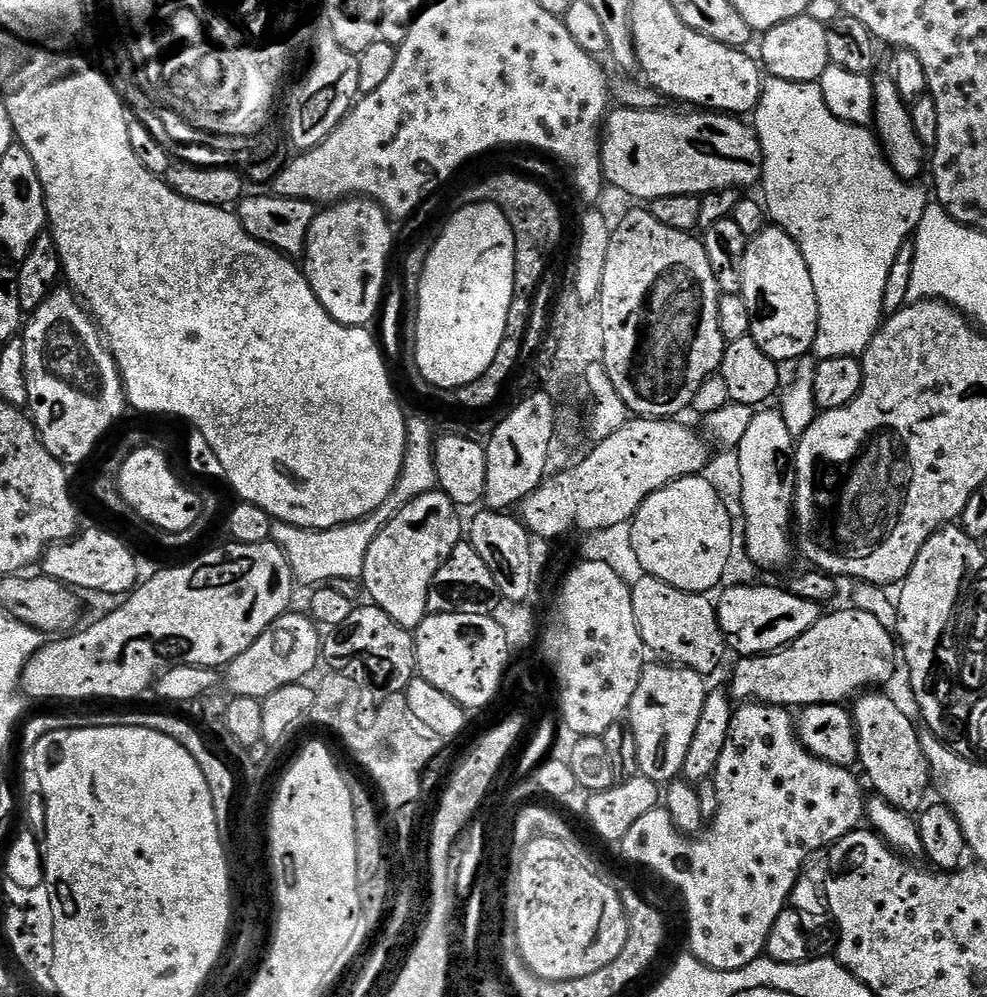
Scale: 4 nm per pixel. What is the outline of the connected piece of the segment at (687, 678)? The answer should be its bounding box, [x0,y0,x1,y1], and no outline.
[626,662,709,786]

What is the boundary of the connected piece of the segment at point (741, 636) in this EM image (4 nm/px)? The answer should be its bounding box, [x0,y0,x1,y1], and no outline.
[716,584,824,658]

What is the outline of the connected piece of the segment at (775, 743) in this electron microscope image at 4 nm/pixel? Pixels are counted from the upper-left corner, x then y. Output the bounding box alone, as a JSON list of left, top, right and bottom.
[618,702,866,972]

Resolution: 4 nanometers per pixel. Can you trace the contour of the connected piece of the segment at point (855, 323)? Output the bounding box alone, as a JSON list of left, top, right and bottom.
[754,76,930,361]

